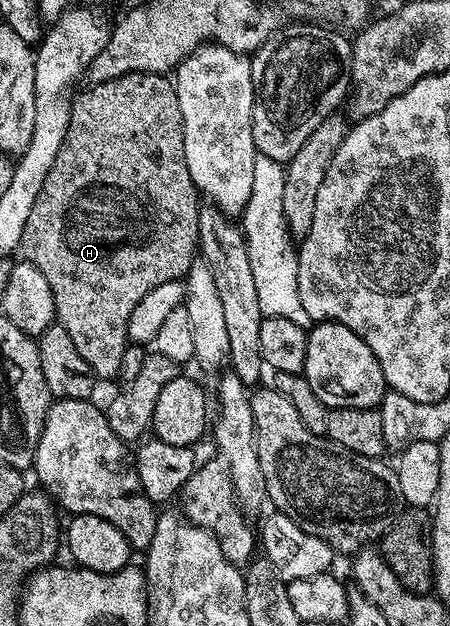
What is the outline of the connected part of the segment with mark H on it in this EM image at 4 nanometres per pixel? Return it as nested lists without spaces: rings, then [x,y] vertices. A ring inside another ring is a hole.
[[[164,74],[122,75],[113,81],[92,84],[79,96],[71,100],[71,116],[69,117],[68,132],[65,133],[64,143],[57,153],[56,161],[49,170],[48,177],[37,195],[29,219],[25,224],[21,251],[27,255],[26,262],[32,263],[41,273],[45,273],[45,281],[49,281],[49,289],[53,289],[55,302],[55,317],[59,324],[73,337],[73,345],[77,345],[77,353],[89,361],[91,371],[100,380],[115,379],[119,374],[121,353],[129,346],[127,326],[129,317],[133,317],[133,309],[145,297],[145,293],[153,293],[157,285],[165,285],[165,281],[182,280],[192,264],[197,259],[199,245],[199,209],[201,206],[200,192],[195,189],[193,177],[189,177],[189,169],[185,165],[185,149],[183,148],[183,122],[181,121],[181,105],[177,105],[177,93],[174,82]]]

